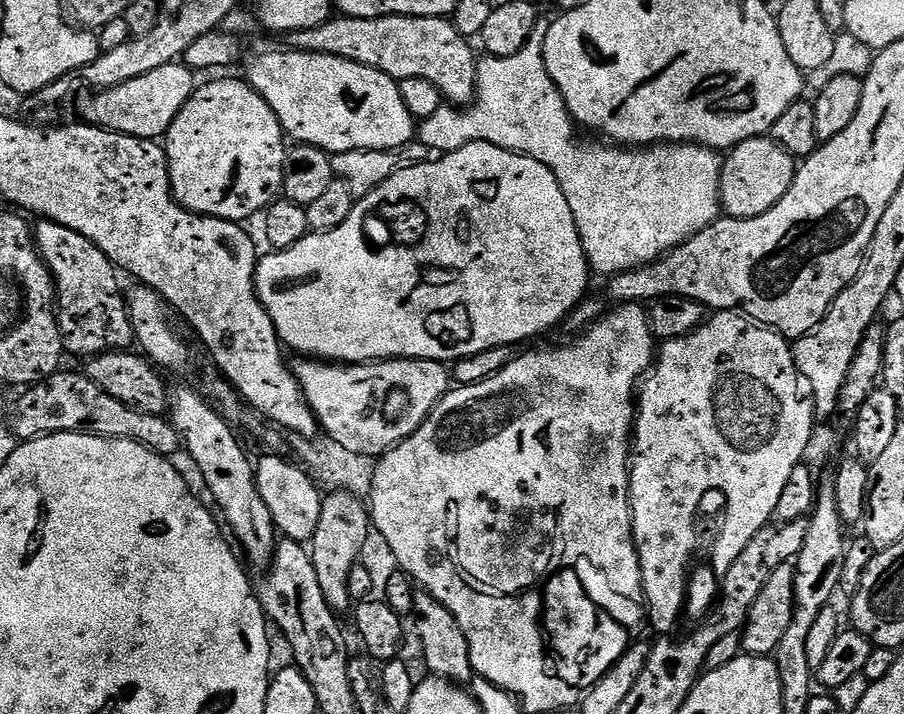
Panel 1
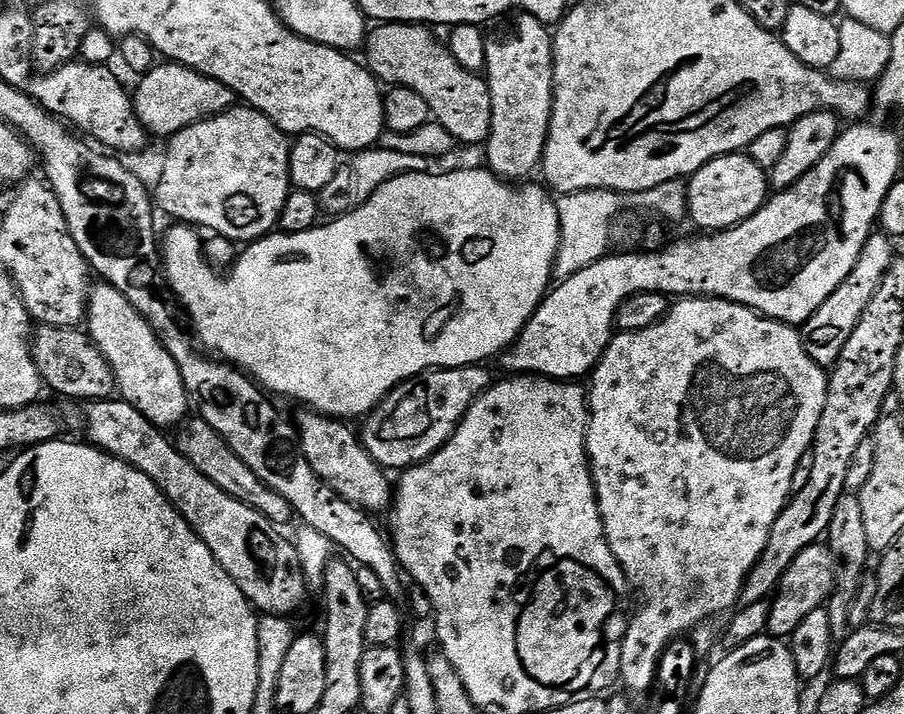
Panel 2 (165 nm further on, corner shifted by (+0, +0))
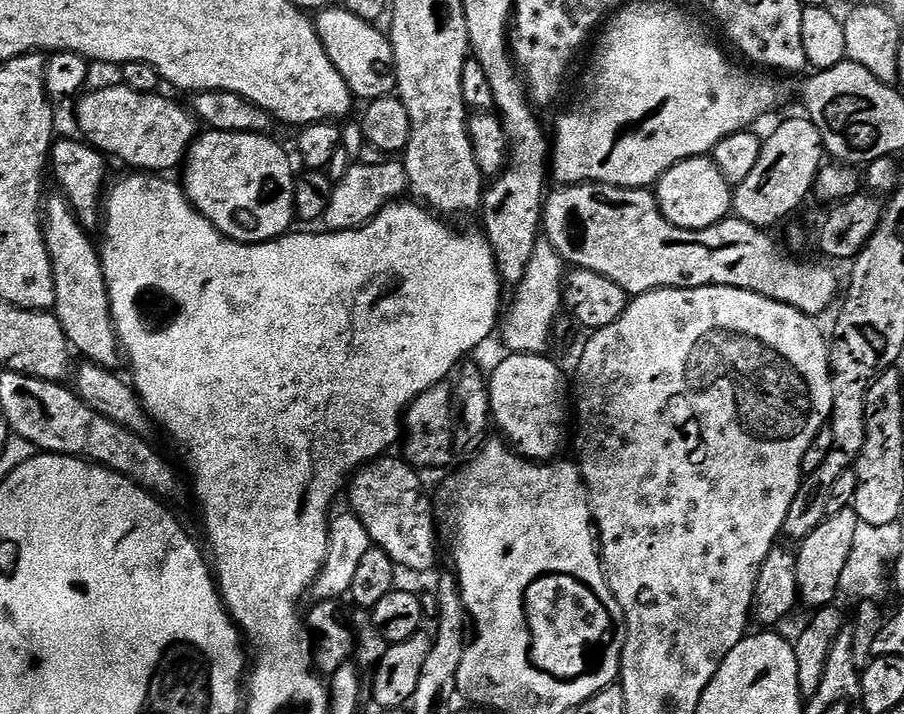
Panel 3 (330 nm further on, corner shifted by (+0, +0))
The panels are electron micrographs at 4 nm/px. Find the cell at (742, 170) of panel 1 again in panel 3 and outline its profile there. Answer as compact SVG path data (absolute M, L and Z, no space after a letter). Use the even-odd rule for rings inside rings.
M711 155L691 156L675 164L654 185L654 195L660 203L664 217L674 226L702 230L729 219L732 212L733 185L726 182L722 170L713 162Z

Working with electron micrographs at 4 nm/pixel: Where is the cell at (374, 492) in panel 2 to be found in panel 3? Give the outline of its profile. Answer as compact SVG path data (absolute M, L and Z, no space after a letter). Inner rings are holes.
M385 454L364 465L353 475L346 497L352 503L349 504L350 511L360 519L362 526L366 526L366 534L373 545L386 550L397 569L428 572L436 564L436 524L432 521L432 504L424 493L421 473L407 459L399 459Z

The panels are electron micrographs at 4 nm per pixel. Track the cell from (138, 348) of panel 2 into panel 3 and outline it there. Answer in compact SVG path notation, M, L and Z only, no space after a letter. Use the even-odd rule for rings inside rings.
M62 194L49 195L42 208L42 223L44 226L44 241L52 259L54 270L54 290L56 291L56 307L54 315L62 322L62 330L69 344L77 353L84 355L85 361L101 364L104 368L115 369L116 352L118 356L118 341L116 327L112 324L112 307L108 301L108 287L104 277L104 267L100 261L97 245L92 245L89 233L78 222L76 212L68 205L68 199Z

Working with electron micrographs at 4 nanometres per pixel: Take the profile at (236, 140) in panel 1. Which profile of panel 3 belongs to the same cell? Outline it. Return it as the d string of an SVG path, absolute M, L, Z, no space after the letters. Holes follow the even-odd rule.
M204 130L188 147L182 165L182 187L188 201L223 236L239 244L278 240L293 227L297 173L280 144L263 132L213 132Z

